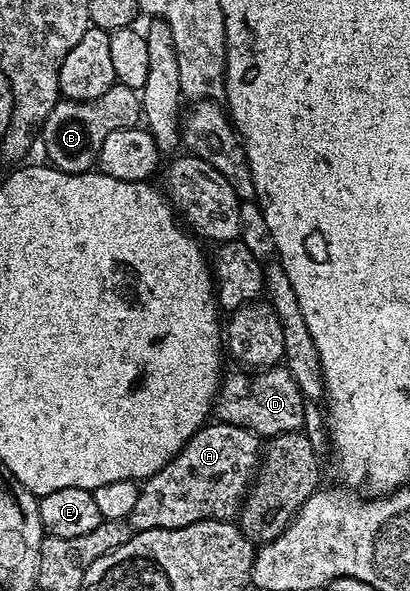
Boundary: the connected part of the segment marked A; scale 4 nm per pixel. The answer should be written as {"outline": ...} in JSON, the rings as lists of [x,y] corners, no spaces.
{"outline":[[[211,421],[202,426],[184,448],[160,472],[141,483],[136,508],[132,508],[128,519],[135,531],[155,530],[156,528],[184,528],[188,524],[203,522],[209,518],[230,520],[242,508],[242,499],[250,489],[260,465],[260,438],[248,428],[233,426],[227,422]]]}

